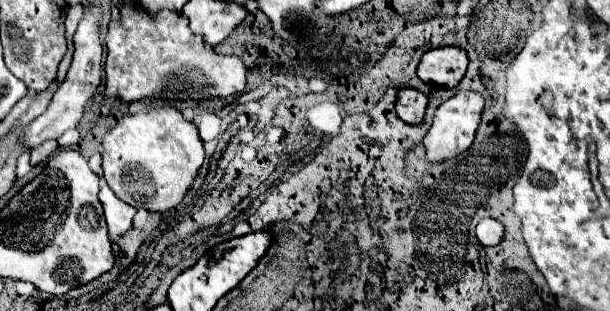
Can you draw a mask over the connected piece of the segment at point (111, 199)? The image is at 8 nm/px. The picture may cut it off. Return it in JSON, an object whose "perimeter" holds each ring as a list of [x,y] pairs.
{"perimeter":[[[104,179],[100,183],[100,201],[104,207],[104,217],[106,217],[110,235],[120,237],[122,233],[126,233],[132,227],[132,217],[136,215],[136,207],[130,207],[122,199],[118,199]]]}

